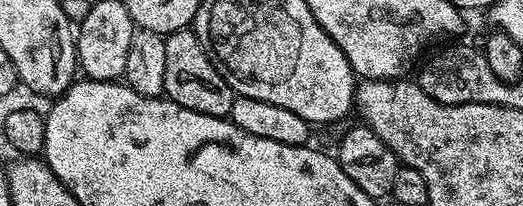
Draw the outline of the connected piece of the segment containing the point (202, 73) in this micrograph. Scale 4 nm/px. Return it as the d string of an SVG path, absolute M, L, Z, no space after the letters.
M190 27L166 33L163 90L166 99L177 102L183 108L210 116L226 117L236 97L231 87L223 81L221 74L213 66L205 46L201 46L197 34Z

